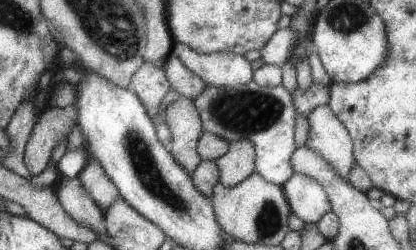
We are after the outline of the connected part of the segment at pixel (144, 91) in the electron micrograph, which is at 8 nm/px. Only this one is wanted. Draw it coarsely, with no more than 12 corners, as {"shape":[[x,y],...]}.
{"shape":[[149,62],[128,87],[143,100],[148,114],[163,122],[161,101],[171,88],[163,67]]}

